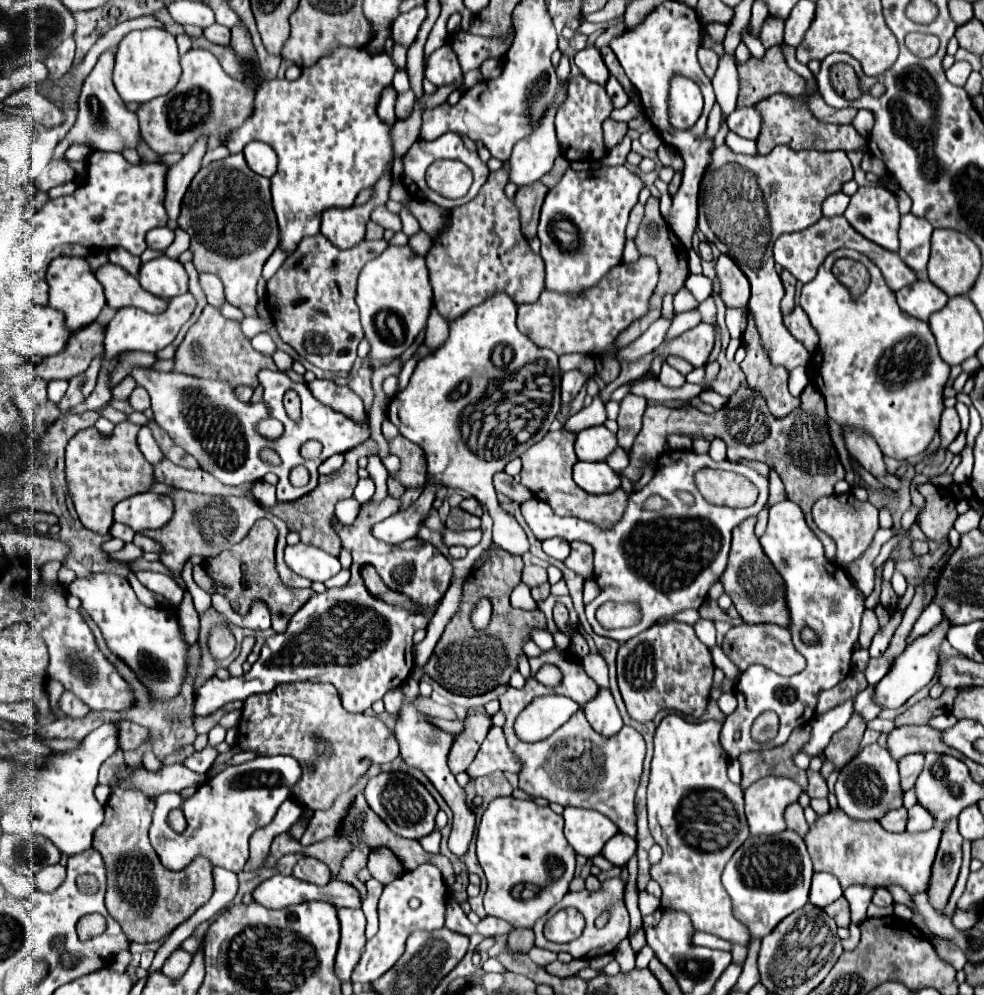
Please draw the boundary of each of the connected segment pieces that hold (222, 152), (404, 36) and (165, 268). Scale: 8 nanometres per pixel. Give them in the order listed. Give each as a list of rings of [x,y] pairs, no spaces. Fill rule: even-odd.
[[[218,146],[218,148],[214,148],[214,150],[208,150],[206,152],[206,156],[204,156],[204,166],[208,166],[210,162],[216,162],[216,160],[222,160],[222,158],[226,158],[226,156],[230,156],[230,152],[228,152],[228,148],[224,148],[224,146]]]
[[[418,6],[414,10],[410,10],[408,14],[400,14],[398,20],[392,26],[392,36],[394,36],[394,44],[402,44],[404,48],[410,48],[412,42],[416,40],[416,32],[420,28],[420,24],[427,17],[425,6]]]
[[[166,254],[142,264],[138,280],[146,292],[166,300],[188,292],[188,274],[184,266]]]

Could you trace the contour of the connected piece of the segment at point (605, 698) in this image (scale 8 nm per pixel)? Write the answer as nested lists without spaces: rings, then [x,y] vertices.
[[[600,690],[598,696],[584,706],[584,712],[586,712],[590,726],[606,738],[614,736],[624,726],[610,690]]]

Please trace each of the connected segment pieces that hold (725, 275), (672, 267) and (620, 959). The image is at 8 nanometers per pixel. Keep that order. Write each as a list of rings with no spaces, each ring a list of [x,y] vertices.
[[[720,254],[720,258],[716,260],[716,272],[718,272],[718,280],[722,284],[722,298],[724,298],[726,306],[736,308],[736,306],[748,304],[750,282],[744,276],[744,272],[740,272],[738,264],[730,256]]]
[[[650,198],[646,202],[646,216],[640,224],[640,230],[638,230],[638,236],[634,242],[636,242],[636,248],[640,254],[654,256],[658,266],[660,266],[660,282],[656,286],[656,294],[658,296],[676,294],[684,286],[684,280],[688,278],[688,256],[686,256],[686,252],[682,252],[684,248],[682,248],[680,240],[674,236],[674,232],[664,222],[660,208],[658,208],[658,198]]]
[[[624,938],[624,940],[618,944],[614,956],[616,956],[616,962],[620,964],[620,972],[622,972],[622,974],[628,974],[628,972],[634,970],[636,954],[634,954],[634,950],[630,948],[630,940],[628,940],[628,938]]]

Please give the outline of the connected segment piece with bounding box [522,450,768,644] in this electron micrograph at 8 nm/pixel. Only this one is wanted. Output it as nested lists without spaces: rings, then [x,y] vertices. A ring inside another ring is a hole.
[[[670,450],[664,452],[662,456],[670,456],[670,462],[658,466],[652,480],[640,492],[630,494],[628,508],[622,520],[612,530],[604,532],[592,522],[584,522],[580,518],[556,516],[548,504],[536,498],[522,504],[522,516],[526,518],[530,530],[538,540],[560,536],[564,540],[588,542],[594,548],[596,552],[594,576],[600,586],[600,594],[590,604],[586,604],[586,616],[592,630],[598,636],[612,638],[620,644],[648,630],[662,618],[670,618],[688,608],[698,610],[706,600],[710,586],[718,582],[722,572],[726,570],[730,532],[734,530],[736,524],[744,522],[748,516],[756,516],[768,500],[768,480],[764,480],[758,472],[754,472],[748,466],[732,464],[728,460],[714,462],[708,454],[696,454],[692,450]],[[702,468],[718,468],[742,474],[758,488],[756,504],[750,508],[728,508],[706,502],[694,484],[694,474]],[[676,490],[690,492],[696,498],[696,502],[692,506],[686,506],[684,502],[678,500]],[[650,496],[664,498],[668,506],[662,508],[660,512],[644,510],[644,502]],[[610,600],[636,604],[642,612],[642,620],[628,630],[602,630],[594,614],[600,604]]]

